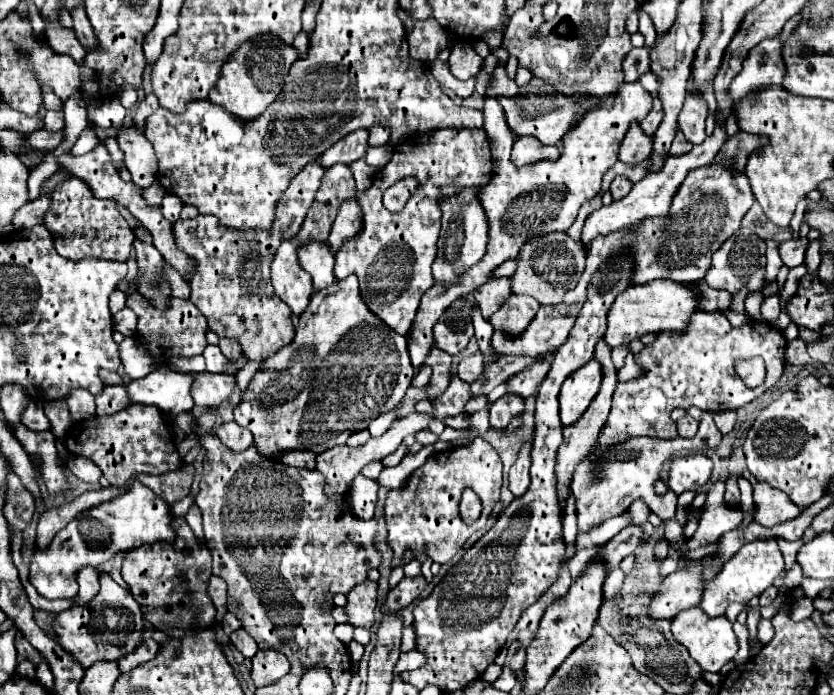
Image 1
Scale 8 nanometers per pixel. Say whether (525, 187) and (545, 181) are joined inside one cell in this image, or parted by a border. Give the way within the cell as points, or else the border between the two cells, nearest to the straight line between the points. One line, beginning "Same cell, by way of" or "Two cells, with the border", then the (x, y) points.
Same cell, by way of (535, 179)

